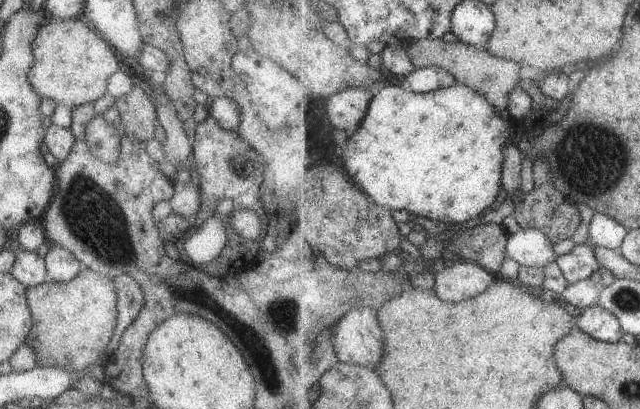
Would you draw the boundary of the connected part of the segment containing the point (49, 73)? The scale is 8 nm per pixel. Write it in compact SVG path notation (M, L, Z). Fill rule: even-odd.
M73 18L51 21L39 27L31 51L33 65L27 73L31 89L40 99L47 97L70 108L91 104L107 91L107 79L124 67L115 50L90 25Z

